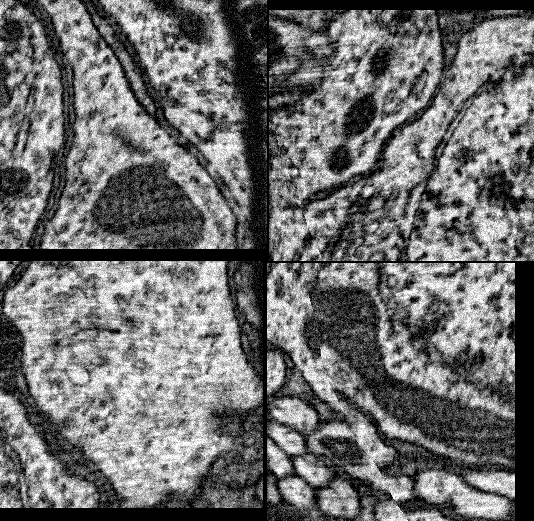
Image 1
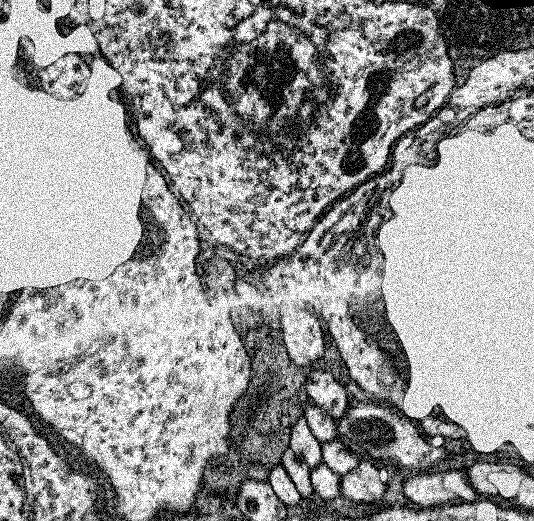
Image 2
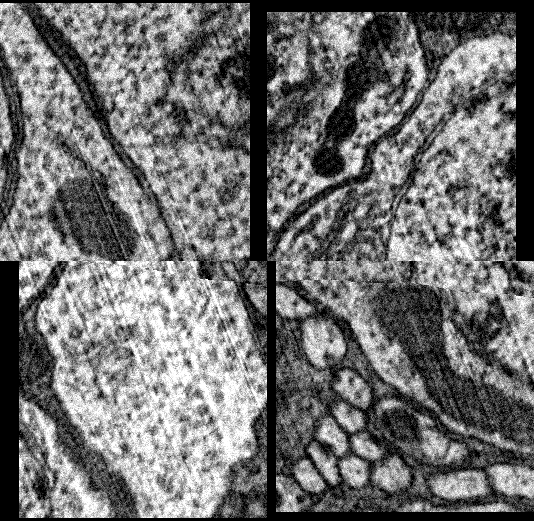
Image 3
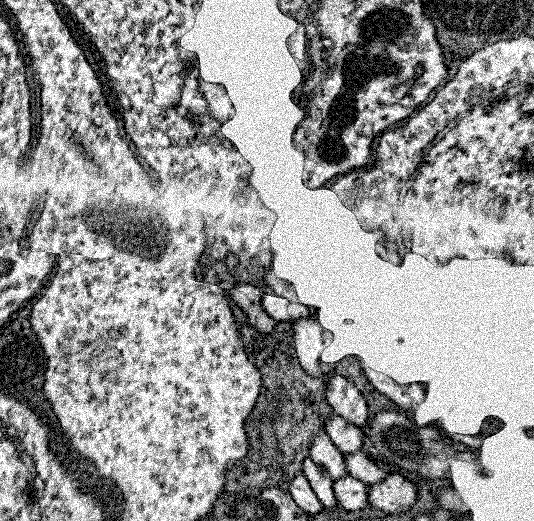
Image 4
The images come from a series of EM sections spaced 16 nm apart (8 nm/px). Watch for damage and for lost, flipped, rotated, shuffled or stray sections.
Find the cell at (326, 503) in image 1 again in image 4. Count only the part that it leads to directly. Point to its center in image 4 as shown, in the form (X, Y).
(395, 496)

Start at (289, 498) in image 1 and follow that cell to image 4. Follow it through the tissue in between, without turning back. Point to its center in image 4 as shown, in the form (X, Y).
(352, 495)

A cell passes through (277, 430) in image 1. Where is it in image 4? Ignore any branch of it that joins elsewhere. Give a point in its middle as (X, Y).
(349, 439)

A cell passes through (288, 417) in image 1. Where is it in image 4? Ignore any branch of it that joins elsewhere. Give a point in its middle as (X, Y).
(345, 398)

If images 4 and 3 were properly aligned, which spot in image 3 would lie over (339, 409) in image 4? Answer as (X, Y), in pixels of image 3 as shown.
(346, 396)

